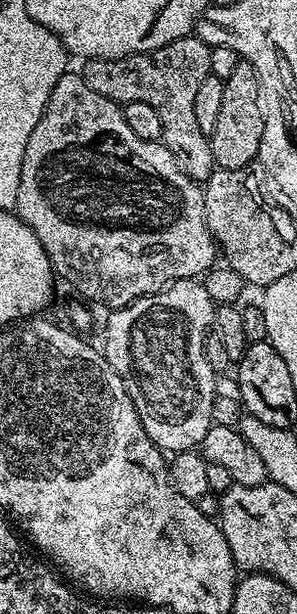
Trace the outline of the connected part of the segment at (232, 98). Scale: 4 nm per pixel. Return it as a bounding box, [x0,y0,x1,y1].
[210,59,264,169]

